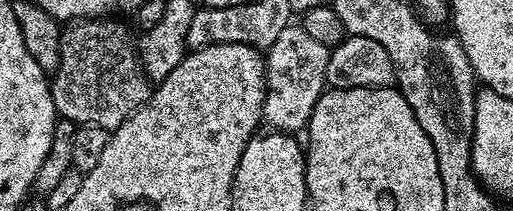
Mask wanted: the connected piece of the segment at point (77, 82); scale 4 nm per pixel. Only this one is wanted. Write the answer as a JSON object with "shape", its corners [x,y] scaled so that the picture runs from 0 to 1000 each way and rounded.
{"shape":[[[226,85],[152,95],[117,156],[117,289],[99,346],[101,479],[111,536],[152,597],[199,597],[224,616],[281,498],[292,384],[273,318],[269,209]]]}

